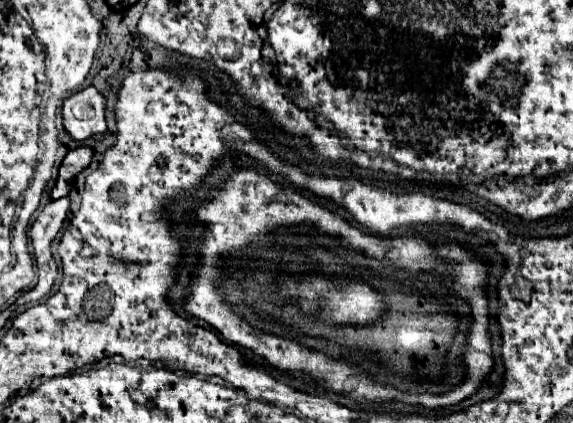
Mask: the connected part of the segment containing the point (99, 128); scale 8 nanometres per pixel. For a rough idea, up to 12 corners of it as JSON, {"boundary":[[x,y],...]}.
{"boundary":[[88,86],[64,100],[74,140],[106,132],[106,98]]}

